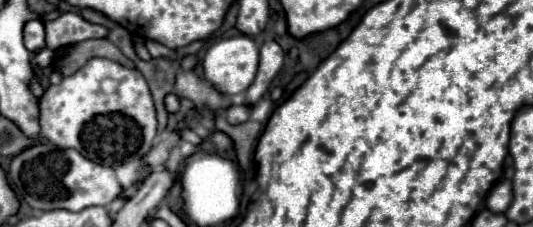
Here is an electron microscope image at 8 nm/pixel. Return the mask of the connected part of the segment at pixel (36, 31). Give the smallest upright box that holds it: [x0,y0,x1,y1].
[23,19,44,52]

